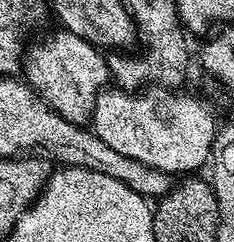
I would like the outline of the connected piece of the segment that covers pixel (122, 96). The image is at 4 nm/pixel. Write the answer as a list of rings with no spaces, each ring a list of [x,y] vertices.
[[[163,84],[152,85],[152,90],[148,88],[140,89],[138,92],[132,92],[122,88],[104,88],[99,91],[95,107],[91,113],[91,121],[89,123],[90,129],[94,130],[95,135],[101,140],[105,140],[105,144],[109,144],[109,148],[114,148],[115,151],[121,152],[121,156],[129,156],[129,160],[141,160],[141,164],[149,164],[149,168],[157,168],[163,174],[172,176],[187,176],[192,172],[199,172],[199,169],[208,165],[211,157],[211,150],[214,147],[215,134],[217,131],[217,121],[211,115],[210,110],[206,104],[199,98],[194,98],[191,94],[178,94],[180,91],[175,88],[168,88]]]

